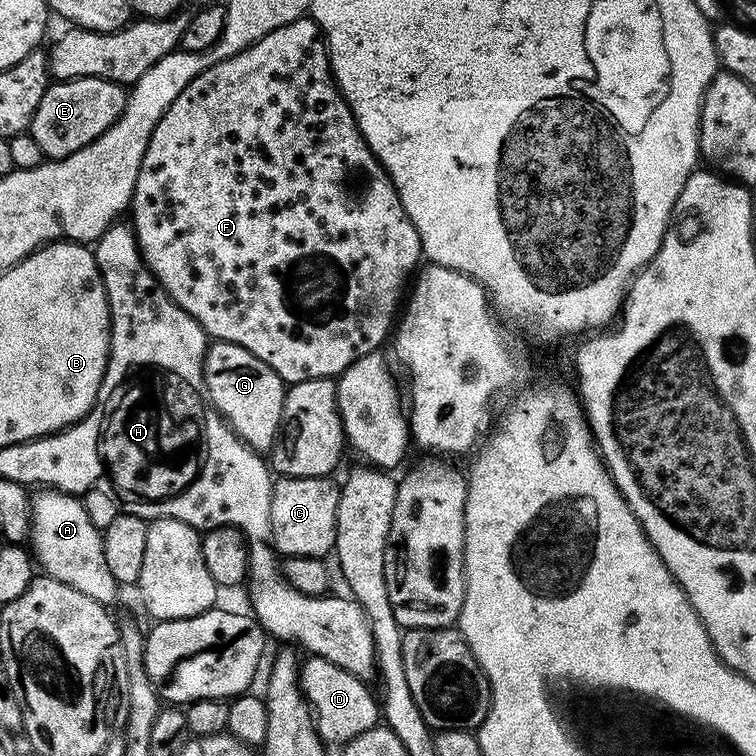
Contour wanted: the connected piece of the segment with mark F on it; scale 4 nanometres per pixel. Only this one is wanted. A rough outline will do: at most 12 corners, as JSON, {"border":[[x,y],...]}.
{"border":[[301,18],[162,114],[160,287],[285,385],[393,331],[418,230]]}

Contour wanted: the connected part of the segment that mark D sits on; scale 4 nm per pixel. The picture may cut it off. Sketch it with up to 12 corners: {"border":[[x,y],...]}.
{"border":[[309,655],[300,690],[321,740],[343,746],[381,723],[365,681]]}

